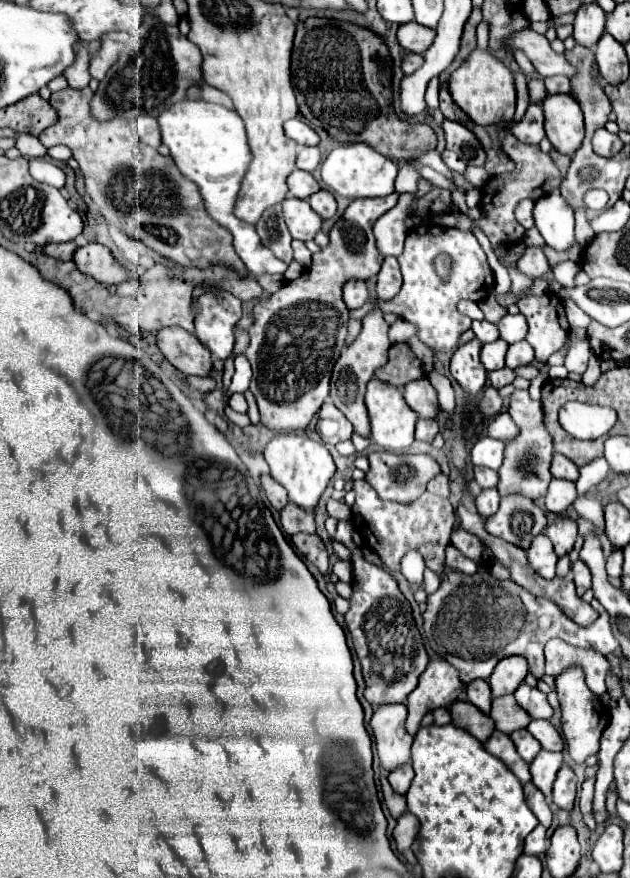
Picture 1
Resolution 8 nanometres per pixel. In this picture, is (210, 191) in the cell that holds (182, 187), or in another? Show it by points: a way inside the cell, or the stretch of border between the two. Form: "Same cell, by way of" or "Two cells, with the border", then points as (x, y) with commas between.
Two cells, with the border (170, 156), (177, 164), (177, 167), (179, 167), (179, 171), (187, 179), (193, 180), (193, 183), (198, 185), (208, 214), (232, 233), (233, 241)

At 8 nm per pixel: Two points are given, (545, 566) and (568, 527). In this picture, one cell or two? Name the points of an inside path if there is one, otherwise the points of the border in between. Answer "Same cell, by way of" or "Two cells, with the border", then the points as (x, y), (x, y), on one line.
Two cells, with the border (544, 533), (551, 540), (555, 553), (558, 555), (558, 558)

